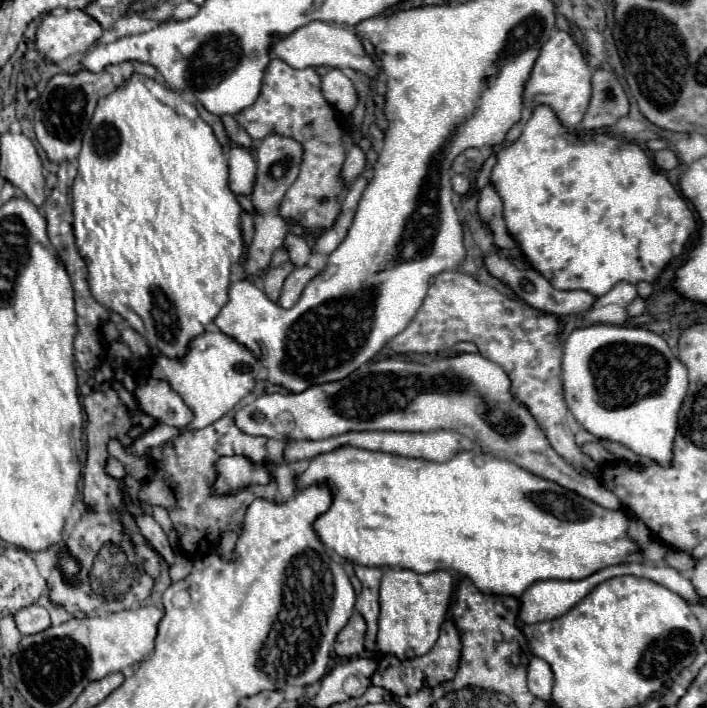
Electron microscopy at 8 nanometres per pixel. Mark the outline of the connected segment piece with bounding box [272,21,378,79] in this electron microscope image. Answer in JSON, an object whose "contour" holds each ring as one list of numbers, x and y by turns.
{"contour":[[312,21,300,29,296,29,292,35,274,41,272,53,276,57,280,57,282,61,286,61,288,65,292,65,294,69,328,65,328,67,336,67,336,69,350,67,350,69,356,69,356,71,368,75,370,79,374,79,378,75,378,67,376,67,374,59,364,51,356,33,352,33,350,29,346,29,342,25,332,25,332,23,324,23,324,21]]}

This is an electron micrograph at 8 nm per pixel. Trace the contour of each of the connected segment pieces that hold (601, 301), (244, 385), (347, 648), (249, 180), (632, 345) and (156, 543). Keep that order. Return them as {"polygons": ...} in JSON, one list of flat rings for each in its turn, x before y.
{"polygons":[[[618,283,612,287,612,291,608,291,604,297,598,297,594,307,604,307,604,305,610,305,610,303,616,303,620,307,626,307,630,301,634,301,638,297,636,293,636,287,634,285,628,285,628,283]],[[212,331,196,337,182,361,172,361,160,355,152,363,152,377,170,383,170,387,184,399,194,413,192,423,184,431,196,431,234,411,234,407,254,389,260,367,262,363,250,349,222,331]],[[354,611,348,625,336,637,336,643,334,643,336,655,340,655,340,657,362,655,364,653,364,637,366,637,366,621,358,611]],[[234,145,228,151,230,165,230,189,236,195,250,195,256,179,256,163,248,149]],[[624,325,574,329,564,343,562,383,566,405,586,431,618,441,656,463,670,461,678,409,688,389,688,371,660,335]],[[140,515,140,517,136,519,136,523,138,523,140,533,142,533,142,535,146,537,146,541,158,551,158,555,160,555,168,565,172,565,172,563,174,563,174,551,172,551,172,547,170,547,170,543,168,543,164,531,160,529,160,525,154,521,154,517,150,517,150,515]]]}

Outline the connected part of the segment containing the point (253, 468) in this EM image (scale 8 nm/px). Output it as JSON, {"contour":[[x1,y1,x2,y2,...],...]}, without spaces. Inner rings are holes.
{"contour":[[230,455,220,457,216,461,216,479,212,483,214,495,234,495,248,485,268,485,274,479,276,465,268,463,254,463,244,455]]}

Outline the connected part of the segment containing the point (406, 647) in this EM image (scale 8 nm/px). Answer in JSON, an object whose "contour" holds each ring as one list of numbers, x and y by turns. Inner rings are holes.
{"contour":[[389,568,380,583,380,619,376,645,382,653,396,655,398,659,418,657,428,653,438,639,438,631,446,619,452,575,448,571,432,571,426,575,408,569]]}

